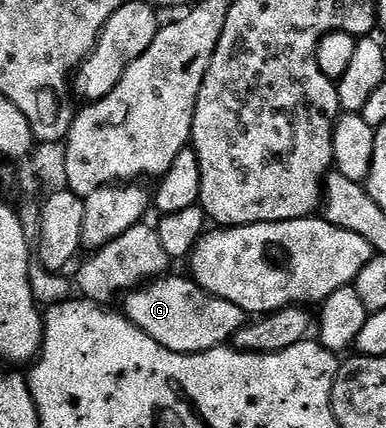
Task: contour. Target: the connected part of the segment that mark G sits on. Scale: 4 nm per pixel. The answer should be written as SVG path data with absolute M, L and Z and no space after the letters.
M175 274L164 275L158 279L147 282L144 286L130 291L124 297L125 307L123 312L130 322L136 324L141 331L147 332L156 343L180 354L198 354L207 352L216 346L224 346L243 328L247 321L244 310L240 310L231 300L223 300L219 296L211 296L205 289L193 281L192 277L175 276Z

